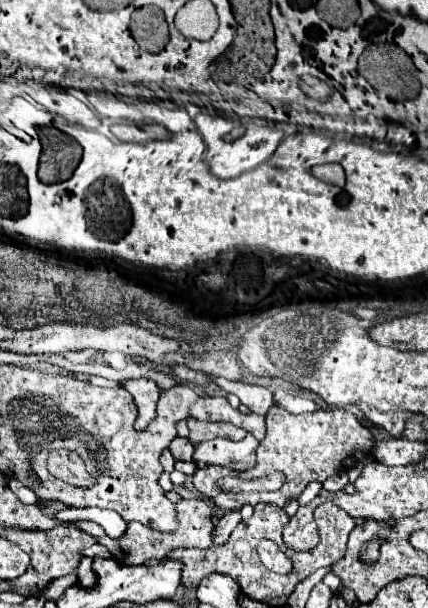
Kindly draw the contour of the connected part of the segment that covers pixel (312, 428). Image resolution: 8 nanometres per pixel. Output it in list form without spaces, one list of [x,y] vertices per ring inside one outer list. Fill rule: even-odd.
[[[272,406],[266,416],[266,438],[258,446],[258,470],[264,470],[264,474],[270,472],[282,472],[286,476],[286,484],[278,492],[260,492],[260,494],[226,494],[220,492],[214,484],[214,466],[198,468],[192,474],[194,488],[212,500],[222,510],[240,510],[244,504],[256,506],[258,502],[270,502],[280,508],[284,508],[290,500],[296,500],[302,490],[310,482],[324,482],[330,476],[342,474],[350,468],[350,464],[356,460],[356,452],[362,448],[362,458],[366,458],[374,444],[376,434],[366,428],[350,410],[344,408],[328,408],[328,410],[314,410],[306,414],[290,414],[288,410],[280,406]]]

